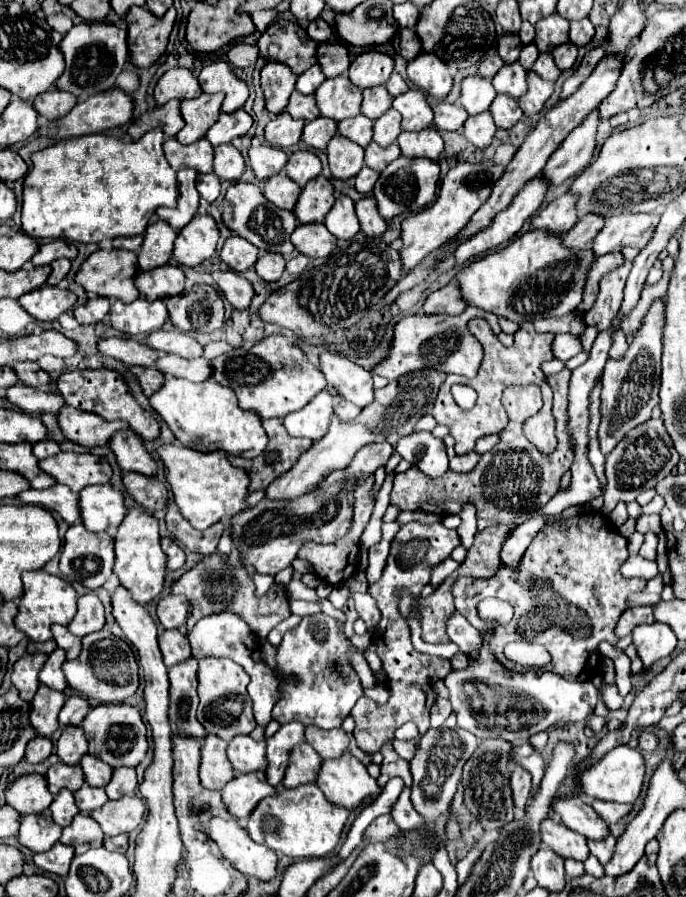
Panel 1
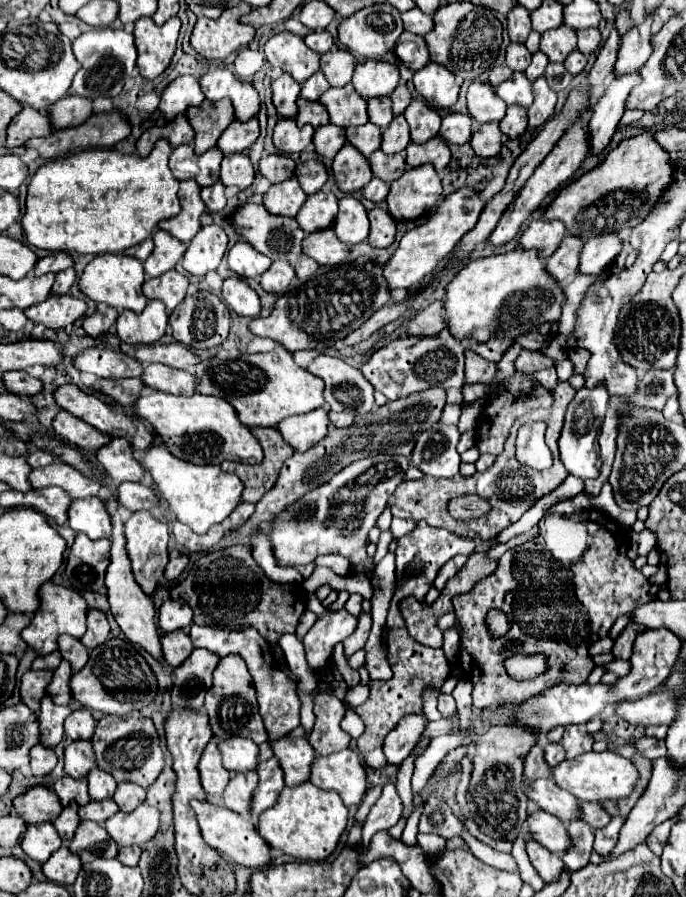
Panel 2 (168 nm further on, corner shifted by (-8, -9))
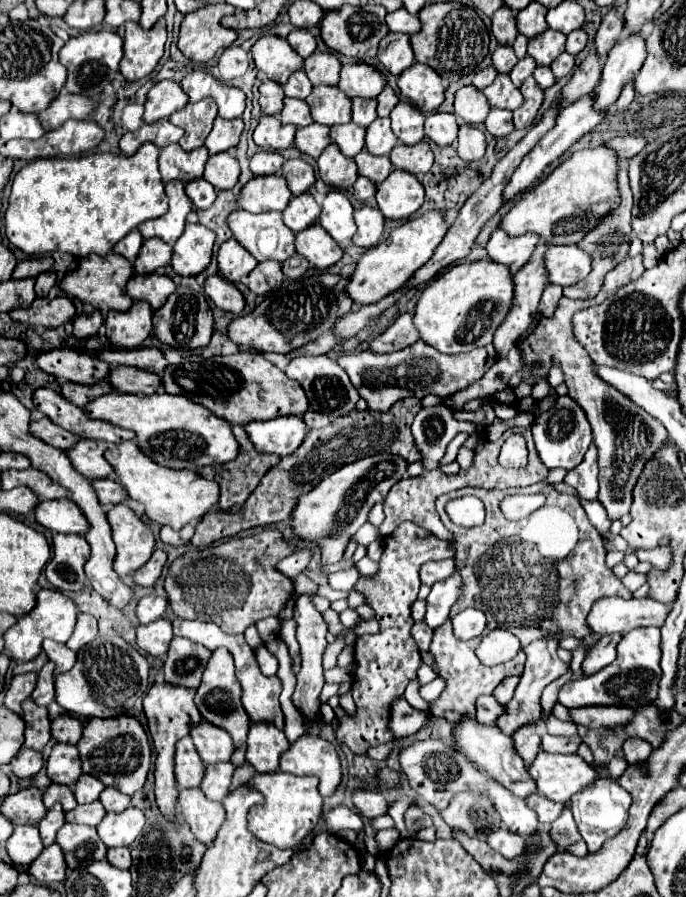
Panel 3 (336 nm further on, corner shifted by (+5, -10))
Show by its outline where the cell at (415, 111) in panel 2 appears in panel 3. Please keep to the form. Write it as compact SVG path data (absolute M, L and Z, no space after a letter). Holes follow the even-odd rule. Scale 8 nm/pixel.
M398 102L390 112L392 130L402 144L416 144L424 138L424 120L424 112L408 102Z

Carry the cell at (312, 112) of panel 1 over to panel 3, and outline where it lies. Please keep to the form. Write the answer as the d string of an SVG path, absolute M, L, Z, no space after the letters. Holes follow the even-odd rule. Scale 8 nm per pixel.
M284 98L284 110L280 114L282 124L294 124L298 128L312 124L312 116L310 116L310 108L304 100L296 100L296 98Z

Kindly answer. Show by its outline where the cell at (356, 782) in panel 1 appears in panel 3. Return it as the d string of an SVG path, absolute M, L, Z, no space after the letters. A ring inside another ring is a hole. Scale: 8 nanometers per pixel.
M298 738L280 758L280 770L290 774L318 776L322 796L332 796L340 784L340 760L334 746L324 738Z

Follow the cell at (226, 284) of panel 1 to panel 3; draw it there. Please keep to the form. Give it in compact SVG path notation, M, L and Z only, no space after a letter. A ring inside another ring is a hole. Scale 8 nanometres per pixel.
M220 274L208 276L206 282L204 282L204 290L206 290L210 300L218 308L222 308L226 312L232 312L232 314L240 314L242 312L242 308L244 308L244 296L242 296L242 292L236 288L236 284L228 282Z

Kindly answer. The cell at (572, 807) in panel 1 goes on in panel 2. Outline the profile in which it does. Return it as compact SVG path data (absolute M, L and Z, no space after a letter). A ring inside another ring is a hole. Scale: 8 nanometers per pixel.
M537 779L533 783L525 781L525 793L529 799L533 799L543 811L559 817L561 821L569 823L579 817L579 801L571 797L565 789L559 789L553 779Z

